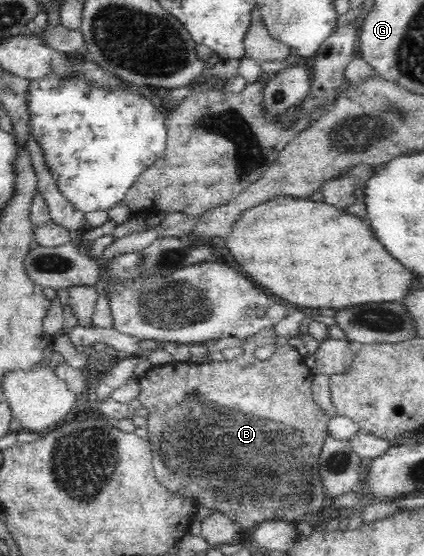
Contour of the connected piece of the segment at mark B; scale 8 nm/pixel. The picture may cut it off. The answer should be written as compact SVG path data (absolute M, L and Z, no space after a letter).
M268 327L262 329L254 336L243 339L243 343L240 346L243 349L242 354L236 355L236 358L225 358L220 362L212 360L209 363L202 364L172 361L162 366L152 365L151 369L146 371L146 376L139 378L140 395L137 400L142 403L142 407L146 408L149 413L146 420L148 428L147 440L152 448L153 469L158 482L182 497L193 498L198 506L204 505L208 509L226 514L243 530L265 521L296 522L301 518L310 518L308 514L304 514L308 510L314 510L314 512L310 512L310 514L318 516L318 518L314 516L314 519L324 519L334 515L332 498L327 496L318 472L319 454L322 452L324 442L330 434L327 426L329 415L313 399L313 377L308 360L300 355L292 345L276 347L274 354L266 360L260 360L254 355L254 351L260 346L266 346L266 344L274 344L276 346L276 340L278 340L278 335L276 335L274 327Z

